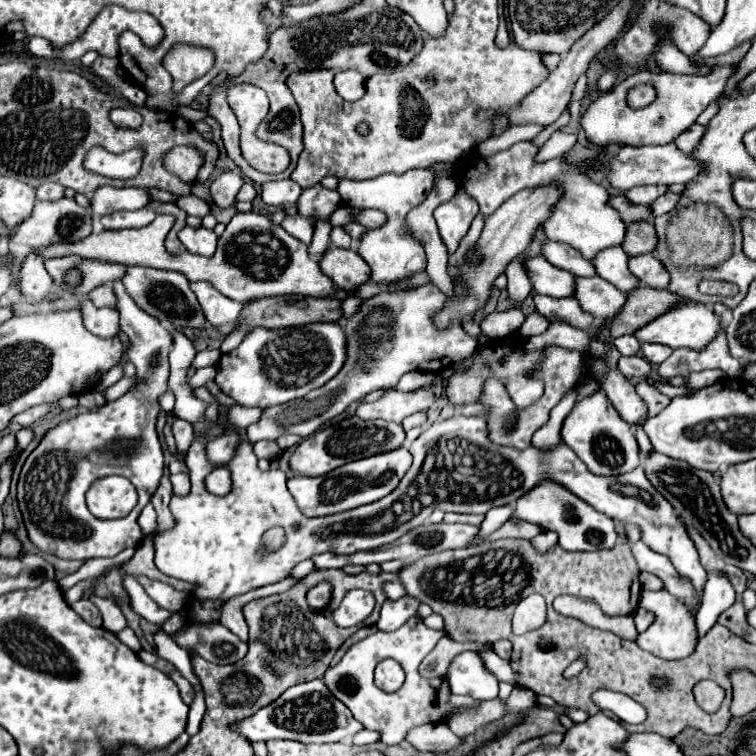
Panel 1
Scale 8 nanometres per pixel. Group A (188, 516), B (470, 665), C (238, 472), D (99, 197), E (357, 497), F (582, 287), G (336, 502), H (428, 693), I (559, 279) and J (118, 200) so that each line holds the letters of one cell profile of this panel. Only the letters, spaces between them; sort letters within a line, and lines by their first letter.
A C
B
D J
E G
F
H
I

